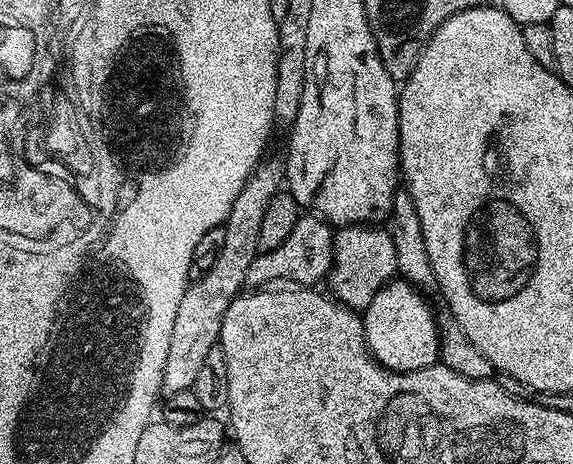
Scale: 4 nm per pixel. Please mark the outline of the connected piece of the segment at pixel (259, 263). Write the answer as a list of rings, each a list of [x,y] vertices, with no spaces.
[[[306,212],[298,217],[291,235],[278,248],[260,252],[248,267],[246,286],[250,288],[266,288],[277,278],[283,278],[283,283],[297,284],[302,288],[310,288],[318,281],[325,279],[334,263],[334,230],[325,218]]]

